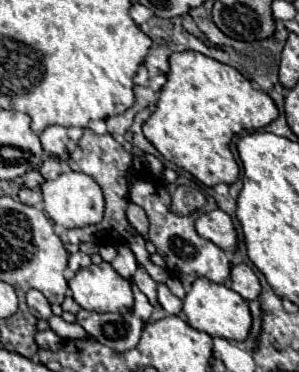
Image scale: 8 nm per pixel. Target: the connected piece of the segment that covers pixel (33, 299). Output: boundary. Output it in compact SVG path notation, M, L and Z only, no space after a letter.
M29 290L27 292L27 306L29 306L31 314L37 316L39 320L47 320L51 316L51 306L39 290Z

